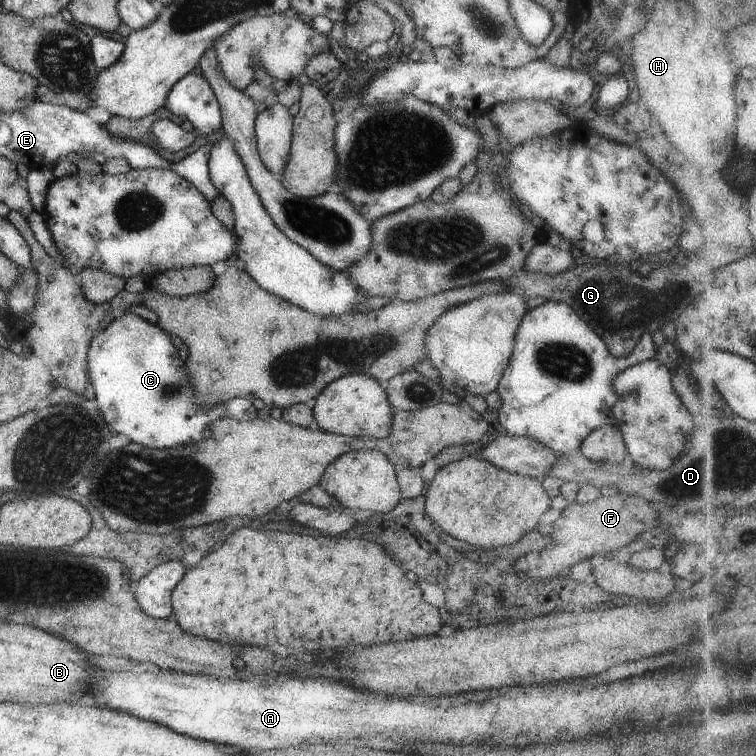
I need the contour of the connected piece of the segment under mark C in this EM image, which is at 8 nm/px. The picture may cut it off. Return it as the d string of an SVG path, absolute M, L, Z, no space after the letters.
M129 311L114 317L104 330L90 340L86 363L93 401L113 432L127 436L131 443L147 448L193 444L208 437L205 424L212 420L231 417L238 421L250 421L256 418L251 400L239 397L207 412L195 408L187 392L183 362L179 360L167 333Z

